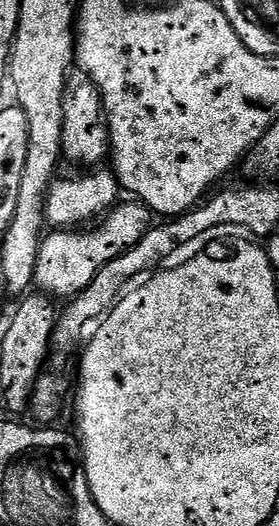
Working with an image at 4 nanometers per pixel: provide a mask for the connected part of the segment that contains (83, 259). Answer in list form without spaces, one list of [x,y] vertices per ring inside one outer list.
[[[121,201],[105,211],[94,231],[83,231],[87,229],[50,230],[41,241],[39,257],[35,265],[34,284],[44,294],[52,295],[58,300],[72,300],[80,295],[83,289],[87,289],[91,285],[91,281],[95,281],[95,277],[103,265],[115,261],[115,257],[119,257],[130,251],[135,245],[139,245],[139,241],[143,241],[149,228],[154,226],[155,216],[144,203],[129,202],[133,203]]]

